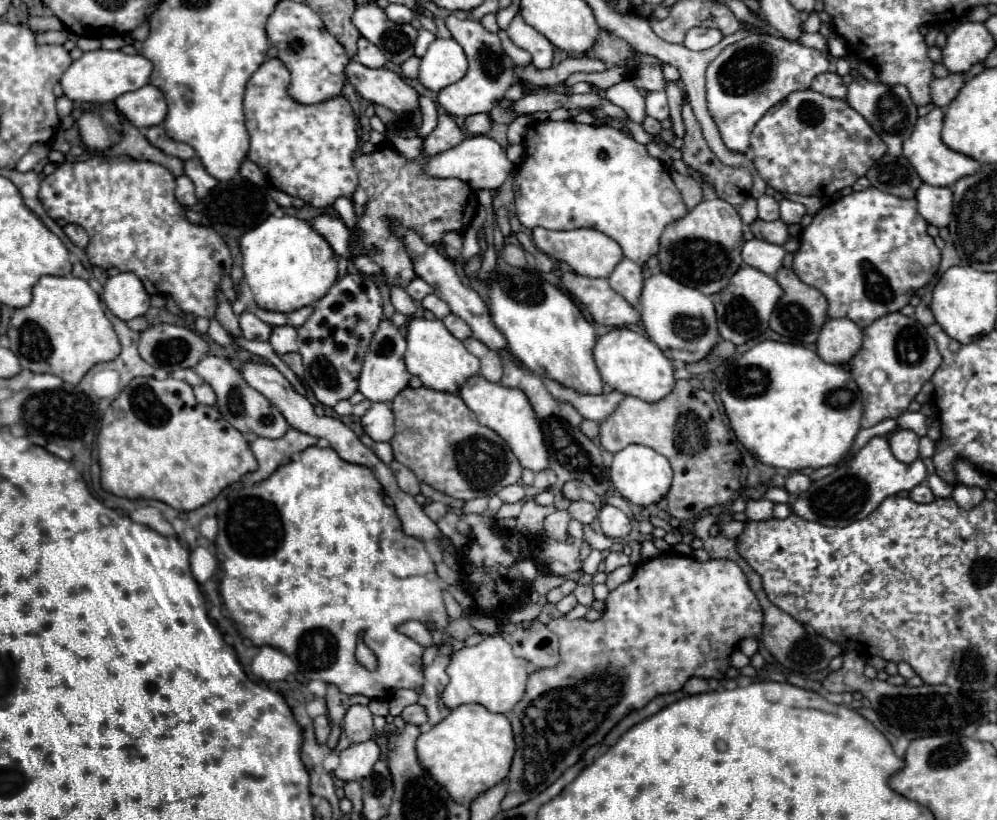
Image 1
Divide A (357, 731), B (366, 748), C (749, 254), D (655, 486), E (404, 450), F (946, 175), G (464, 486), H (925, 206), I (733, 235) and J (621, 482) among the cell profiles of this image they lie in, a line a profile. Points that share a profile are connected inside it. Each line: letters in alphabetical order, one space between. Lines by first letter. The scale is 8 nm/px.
A
B
C
D J
E G
F
H
I

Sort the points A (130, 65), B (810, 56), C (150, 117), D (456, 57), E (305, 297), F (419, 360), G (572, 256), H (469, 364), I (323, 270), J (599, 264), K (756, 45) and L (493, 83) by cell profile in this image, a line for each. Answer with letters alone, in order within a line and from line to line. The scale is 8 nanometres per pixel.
A
B K
C
D
E I
F H
G J
L

